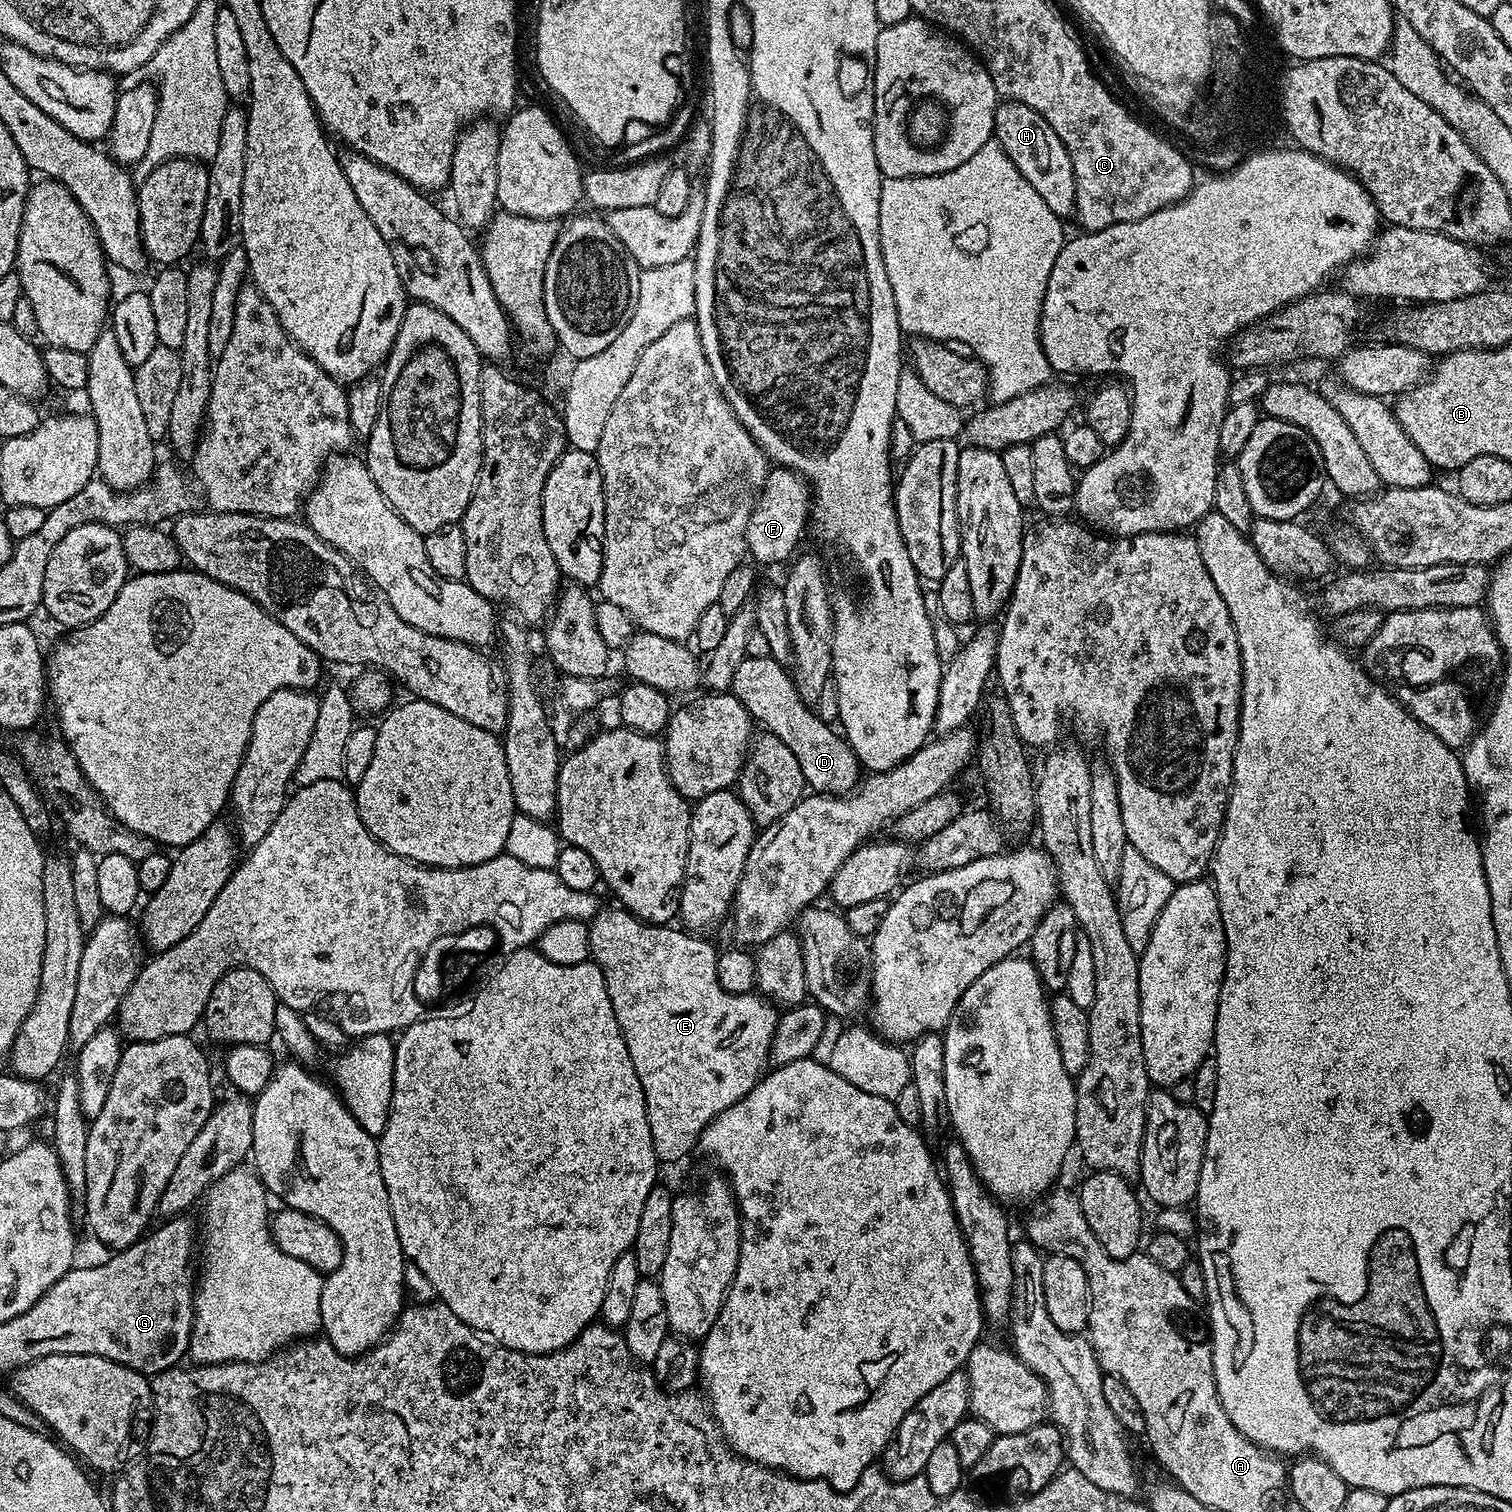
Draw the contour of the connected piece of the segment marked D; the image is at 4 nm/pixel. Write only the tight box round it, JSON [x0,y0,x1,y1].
[730,656,862,796]

